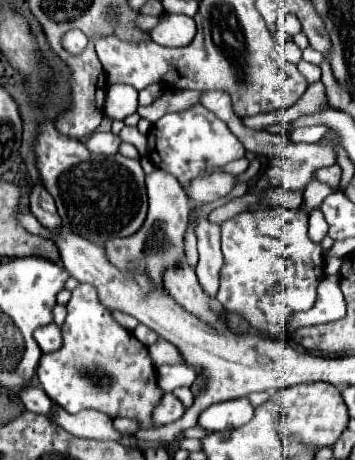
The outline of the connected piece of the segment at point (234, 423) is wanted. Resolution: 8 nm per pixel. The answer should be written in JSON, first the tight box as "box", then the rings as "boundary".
{"box":[198,397,254,433],"boundary":[[[246,397],[232,399],[204,409],[198,417],[198,425],[208,433],[226,431],[226,429],[236,429],[240,425],[246,425],[248,419],[252,419],[252,415],[254,415],[254,407]]]}

